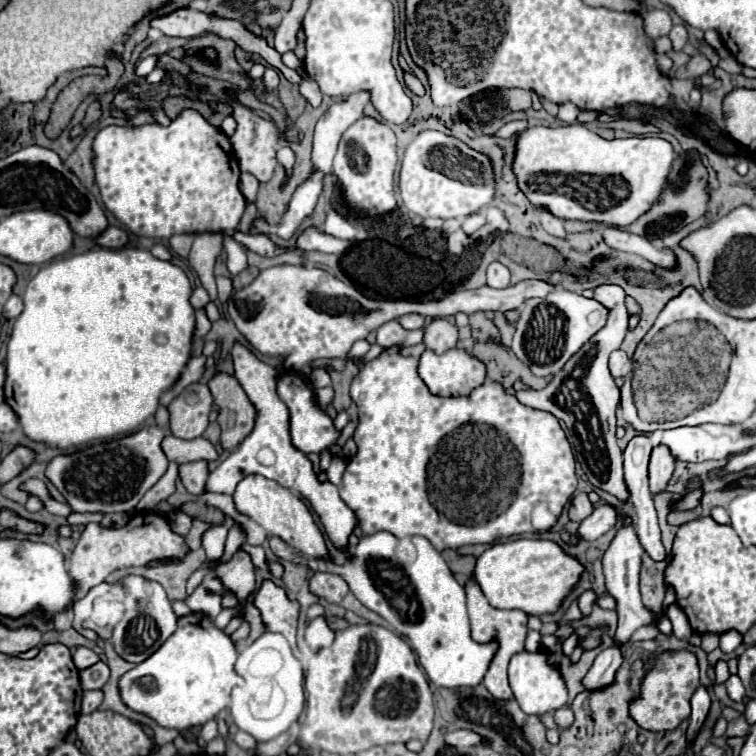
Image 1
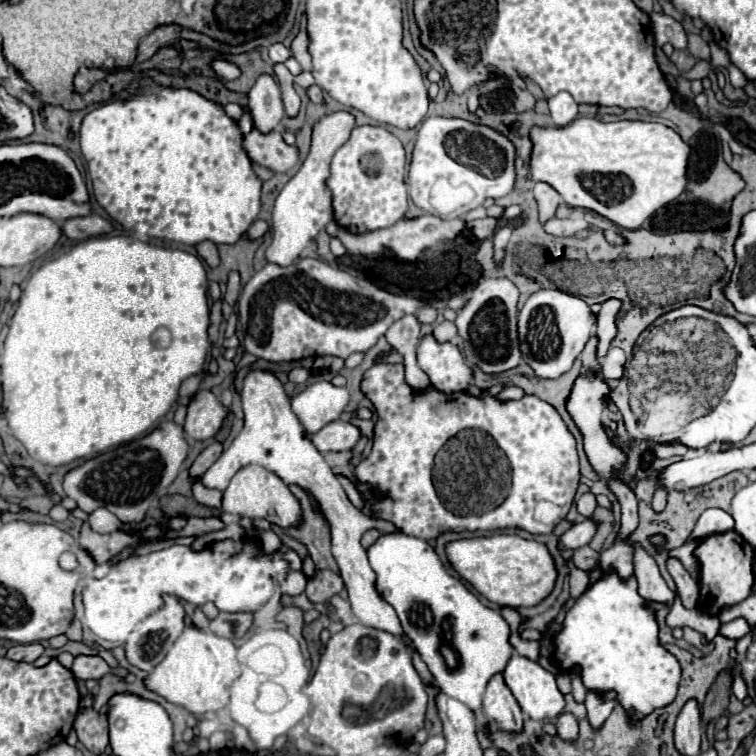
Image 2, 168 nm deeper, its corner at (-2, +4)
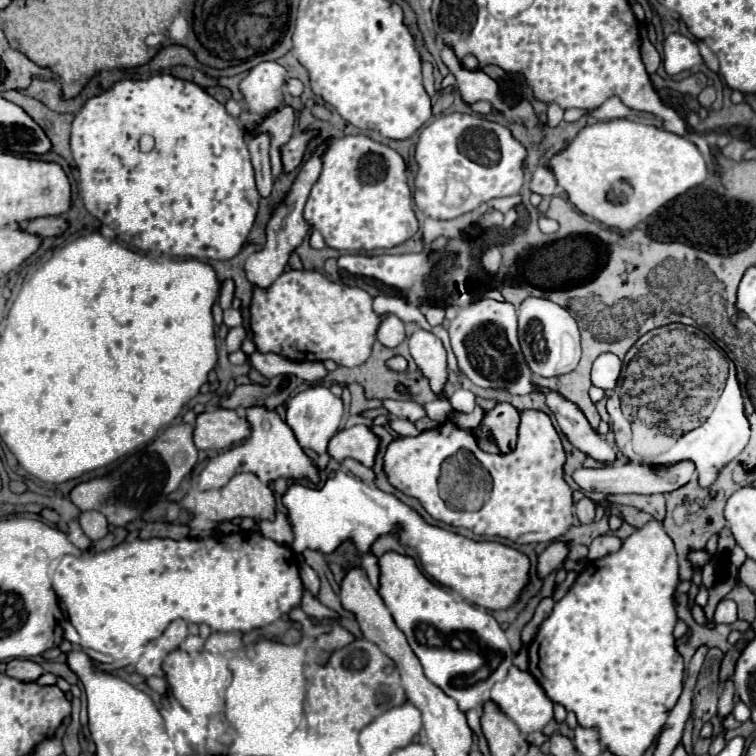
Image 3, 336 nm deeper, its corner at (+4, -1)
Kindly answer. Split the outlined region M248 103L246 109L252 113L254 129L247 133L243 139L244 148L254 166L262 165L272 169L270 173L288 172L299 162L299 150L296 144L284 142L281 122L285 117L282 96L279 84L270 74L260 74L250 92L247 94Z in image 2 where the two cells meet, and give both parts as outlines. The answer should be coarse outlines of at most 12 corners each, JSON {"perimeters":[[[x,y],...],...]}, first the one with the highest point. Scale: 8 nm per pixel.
{"perimeters":[[[260,74],[246,109],[262,134],[282,131],[285,110],[275,77]],[[254,128],[243,144],[254,166],[270,173],[300,164],[298,146],[282,131]]]}

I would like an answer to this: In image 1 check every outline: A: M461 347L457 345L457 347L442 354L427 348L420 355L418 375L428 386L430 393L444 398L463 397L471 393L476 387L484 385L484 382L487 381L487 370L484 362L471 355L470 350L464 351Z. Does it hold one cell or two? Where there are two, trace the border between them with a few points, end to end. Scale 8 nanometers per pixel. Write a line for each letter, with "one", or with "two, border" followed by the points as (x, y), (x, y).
A: one

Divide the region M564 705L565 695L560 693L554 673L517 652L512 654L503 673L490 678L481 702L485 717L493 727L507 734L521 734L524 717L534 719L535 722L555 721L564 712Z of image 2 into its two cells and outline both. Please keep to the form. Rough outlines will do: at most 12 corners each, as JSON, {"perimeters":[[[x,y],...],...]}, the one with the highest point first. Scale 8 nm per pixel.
{"perimeters":[[[515,652],[501,675],[524,717],[564,712],[554,673]],[[500,673],[481,706],[499,731],[522,733],[524,714]]]}

